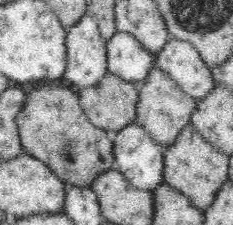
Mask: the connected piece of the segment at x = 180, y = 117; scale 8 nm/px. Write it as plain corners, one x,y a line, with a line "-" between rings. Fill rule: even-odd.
152,67
142,84
138,85
136,123
142,126
152,139
162,147
170,146
176,141
180,129
190,124
196,100
190,97
165,71

